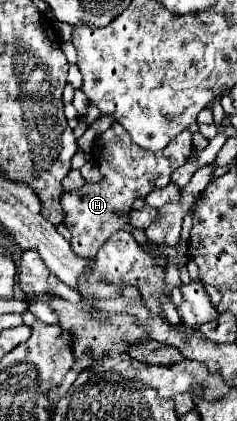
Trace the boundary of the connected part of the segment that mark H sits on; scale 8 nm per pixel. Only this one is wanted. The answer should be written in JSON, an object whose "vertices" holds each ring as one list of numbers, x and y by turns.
{"vertices":[[118,122,105,131,92,148,92,156,100,165,102,181,100,183,84,183,76,191,66,191,62,195,64,209,64,225,72,233,72,251,78,257,94,257,96,249,116,231,120,231,128,223,128,213,136,197,146,197,150,191,158,187,166,187,170,183,170,175,174,169,186,163,192,151,192,133,184,131,174,139,164,153,152,153,136,147,127,131]]}

